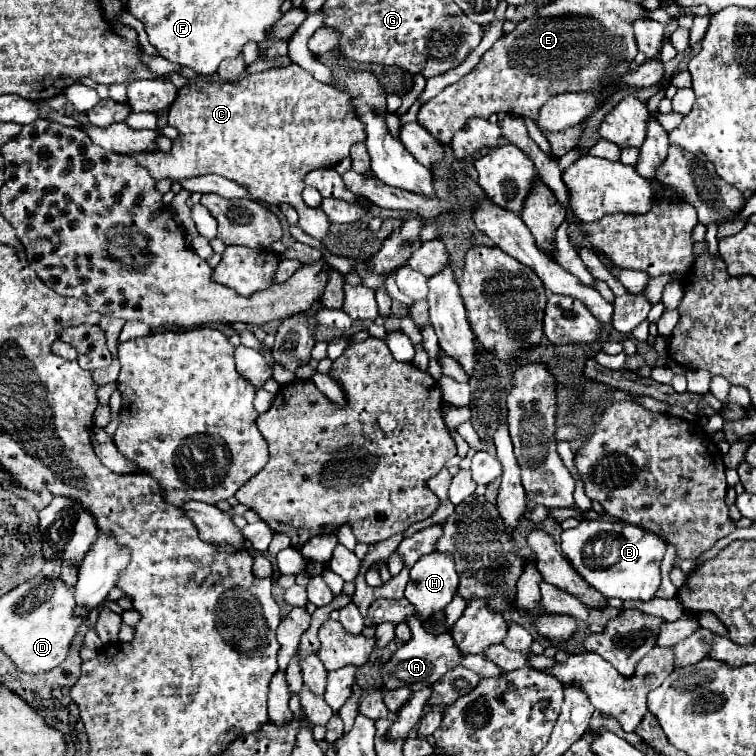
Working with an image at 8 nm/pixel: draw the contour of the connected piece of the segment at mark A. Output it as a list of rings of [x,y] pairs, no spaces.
[[[411,616],[407,620],[407,626],[413,632],[409,644],[401,646],[381,670],[381,680],[389,688],[409,688],[409,690],[417,692],[417,690],[423,690],[423,688],[429,688],[431,684],[435,684],[439,678],[443,678],[455,666],[465,666],[465,668],[473,670],[475,674],[479,674],[481,678],[501,678],[505,674],[505,670],[499,668],[495,662],[491,662],[485,654],[465,654],[465,652],[461,652],[449,632],[437,634],[437,636],[429,634],[429,632],[423,630],[421,622],[415,616]]]

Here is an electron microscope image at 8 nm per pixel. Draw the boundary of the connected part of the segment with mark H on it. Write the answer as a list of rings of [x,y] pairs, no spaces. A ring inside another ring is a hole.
[[[431,552],[415,562],[405,588],[405,598],[413,604],[421,622],[441,612],[455,596],[459,576],[451,554]]]

